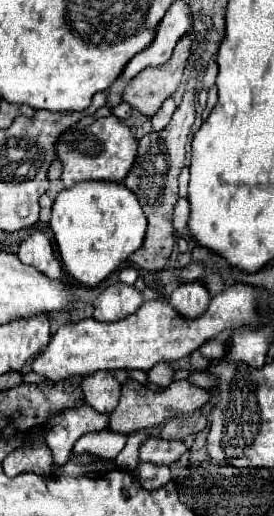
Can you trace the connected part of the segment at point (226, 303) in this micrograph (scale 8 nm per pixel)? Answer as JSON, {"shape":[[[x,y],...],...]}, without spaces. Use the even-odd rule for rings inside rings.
{"shape":[[[232,285],[224,289],[220,295],[212,297],[204,315],[196,319],[180,317],[168,301],[156,299],[146,301],[140,309],[126,319],[114,323],[100,323],[92,317],[82,319],[78,323],[62,325],[46,345],[46,351],[32,361],[32,371],[36,375],[46,377],[48,381],[62,381],[68,377],[84,377],[92,375],[100,369],[140,369],[148,371],[160,361],[178,361],[192,351],[196,351],[202,343],[212,339],[216,333],[226,329],[238,329],[258,317],[256,313],[256,291],[252,285]]]}

